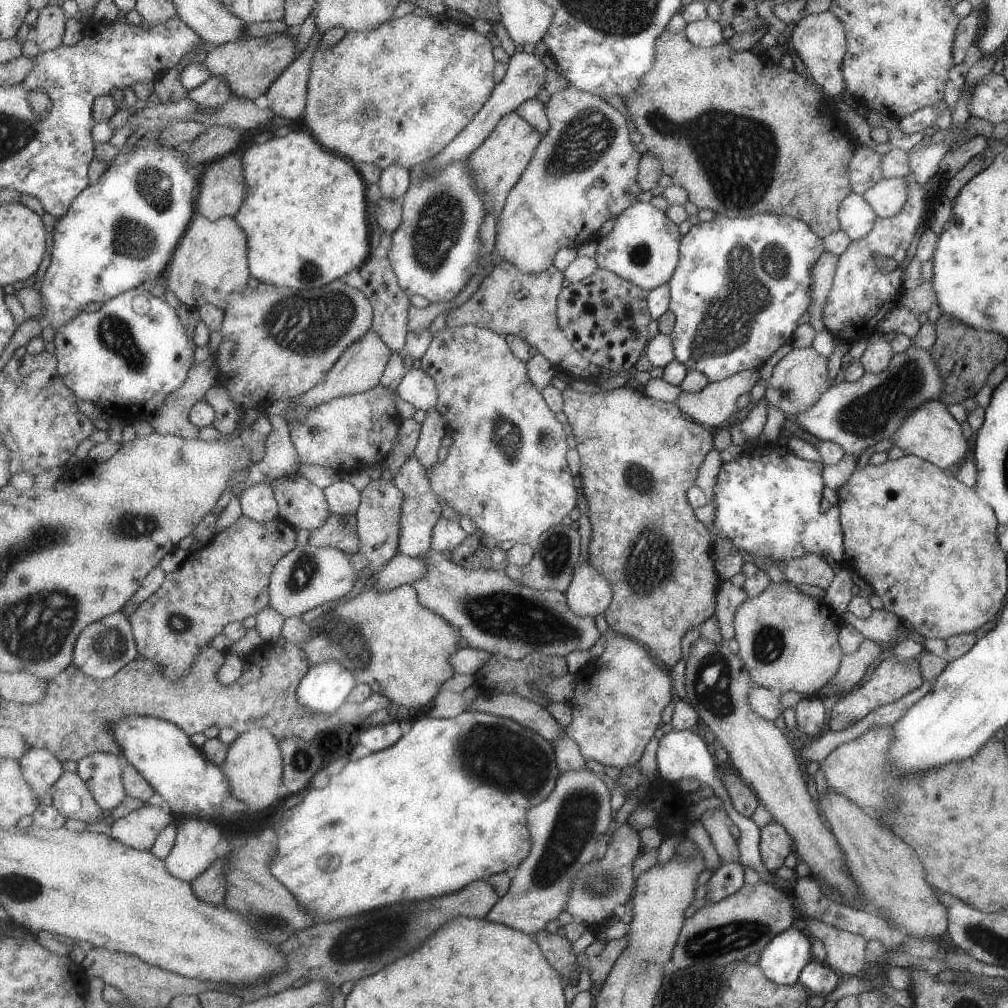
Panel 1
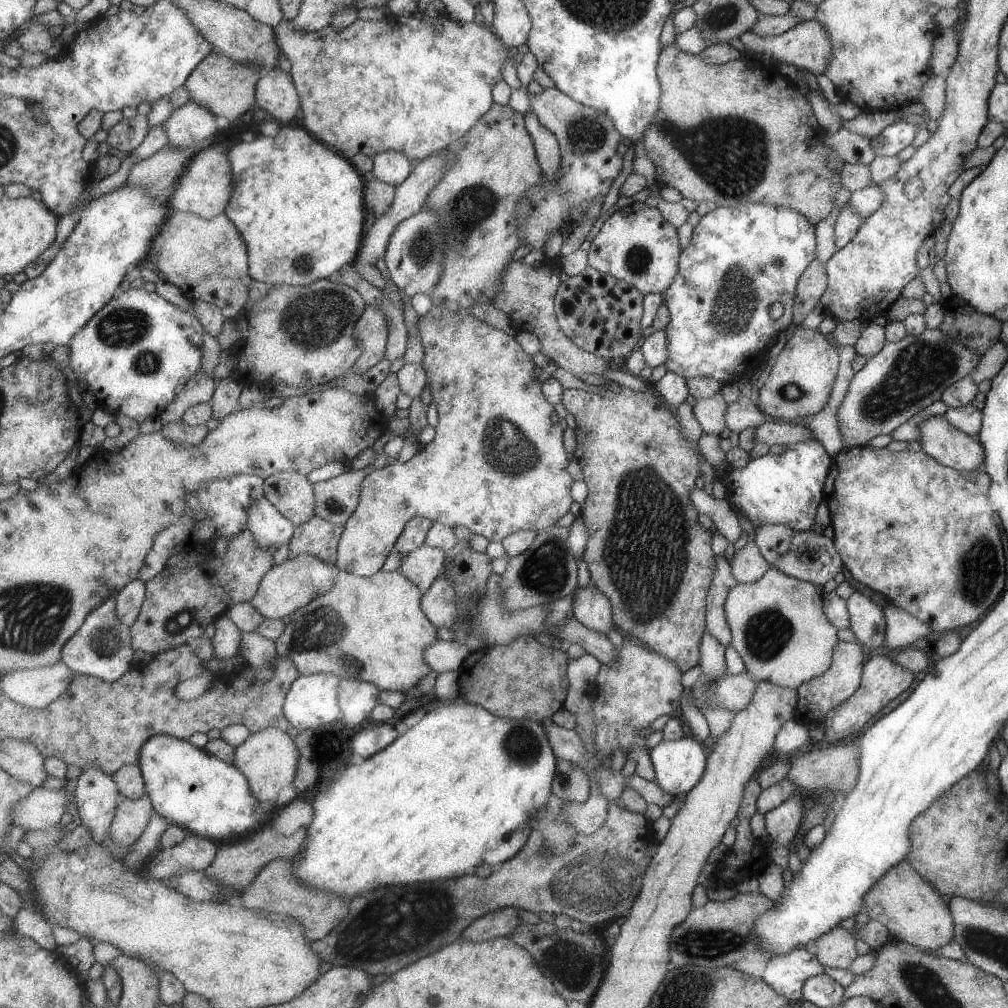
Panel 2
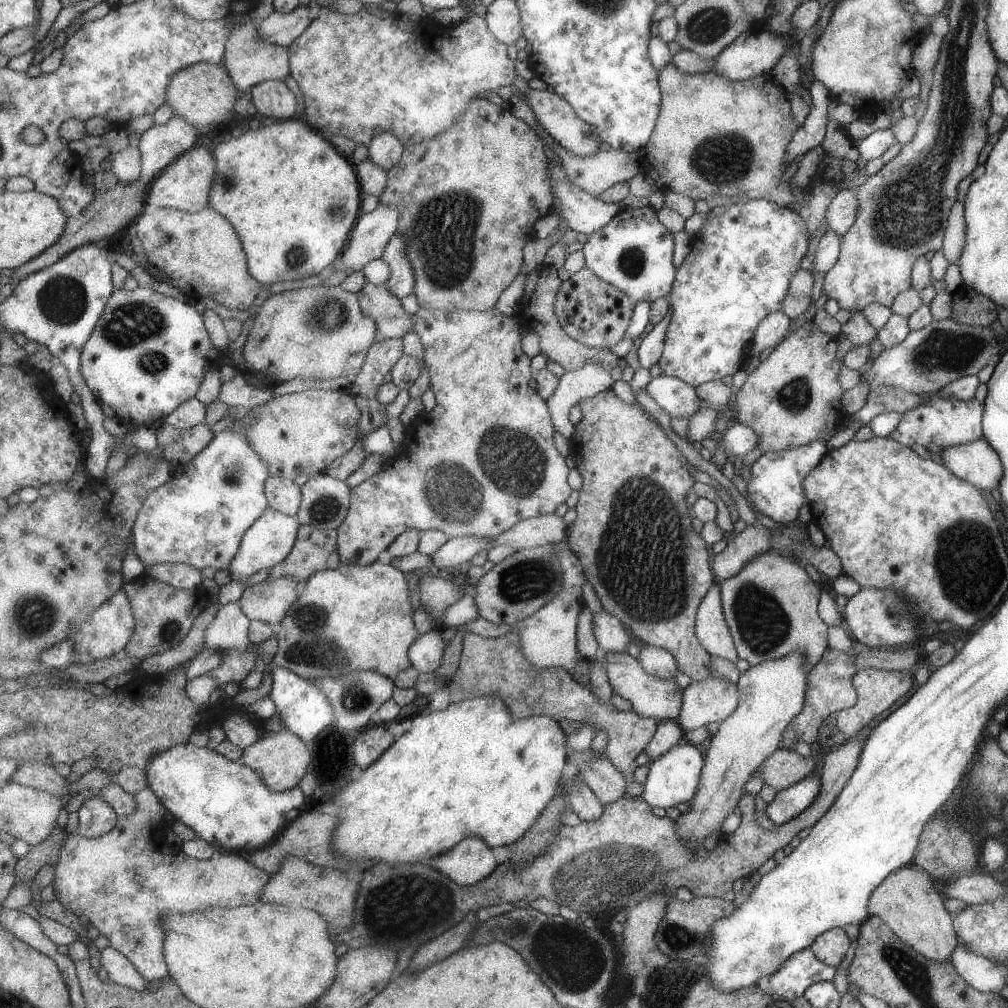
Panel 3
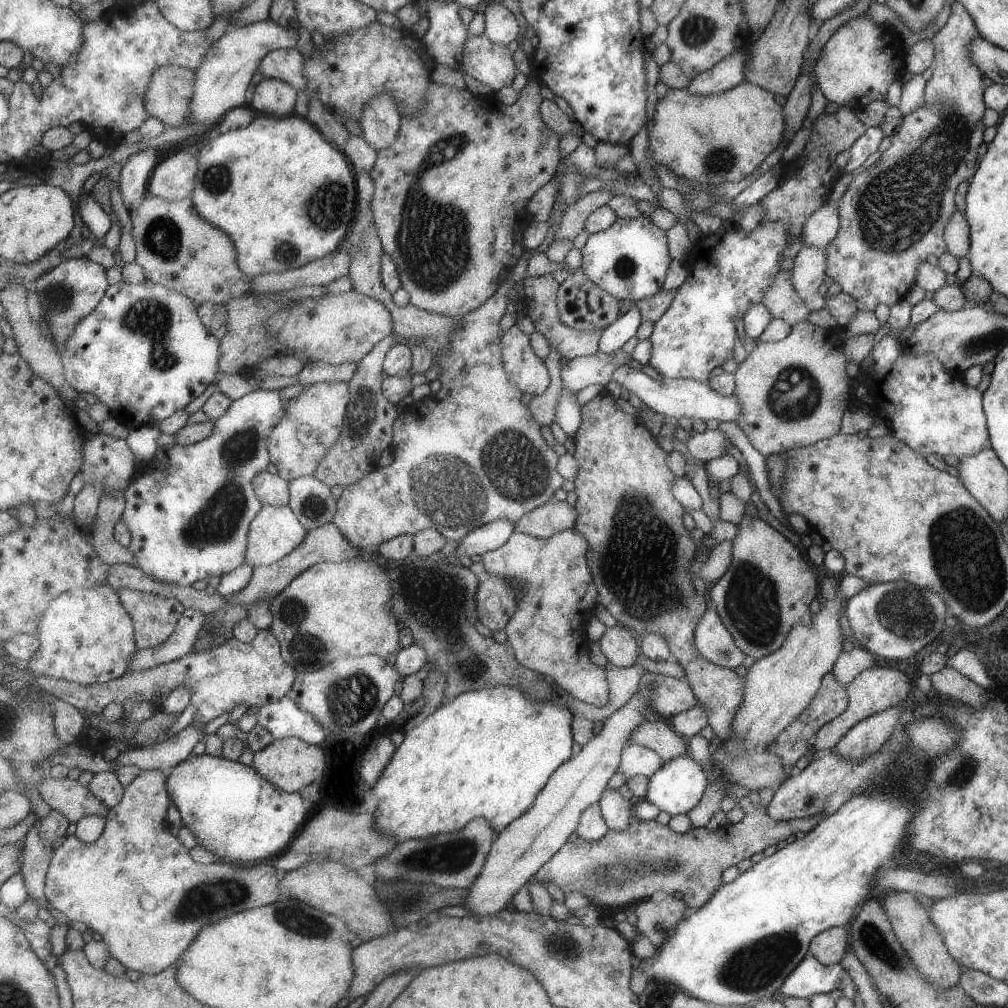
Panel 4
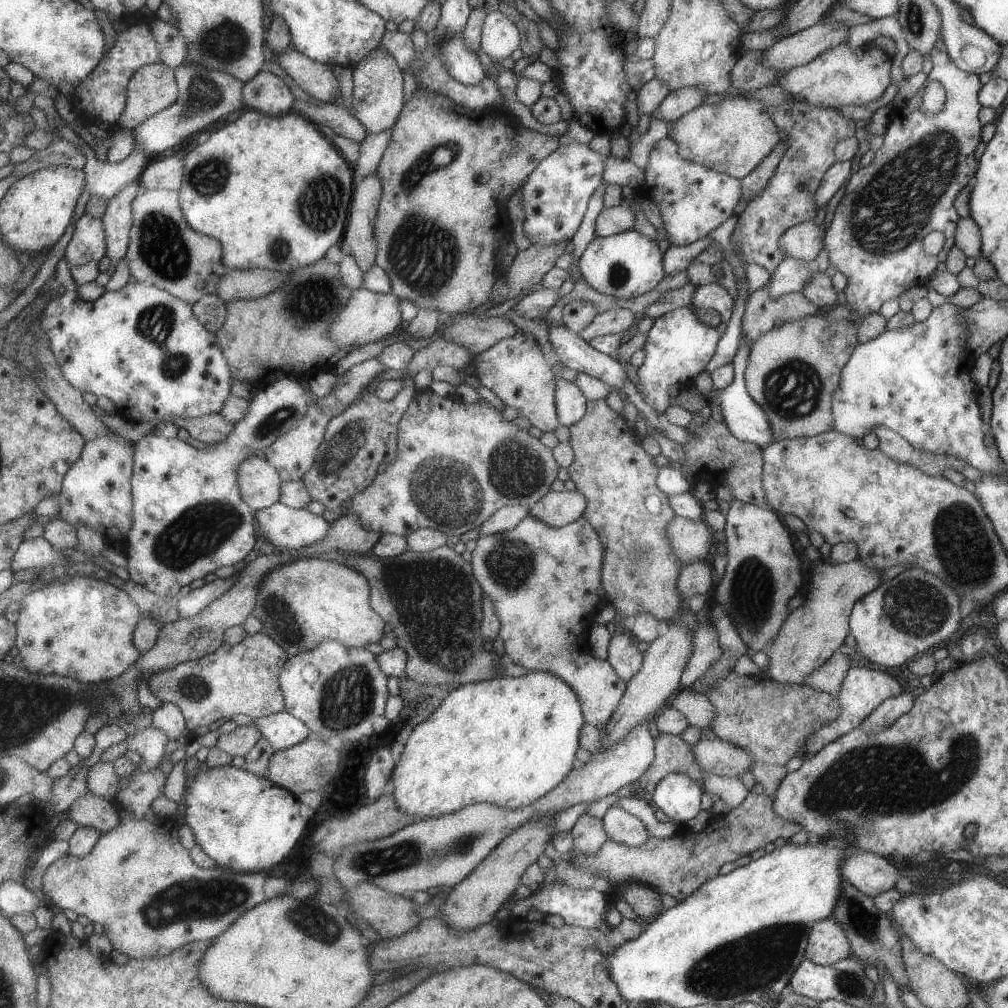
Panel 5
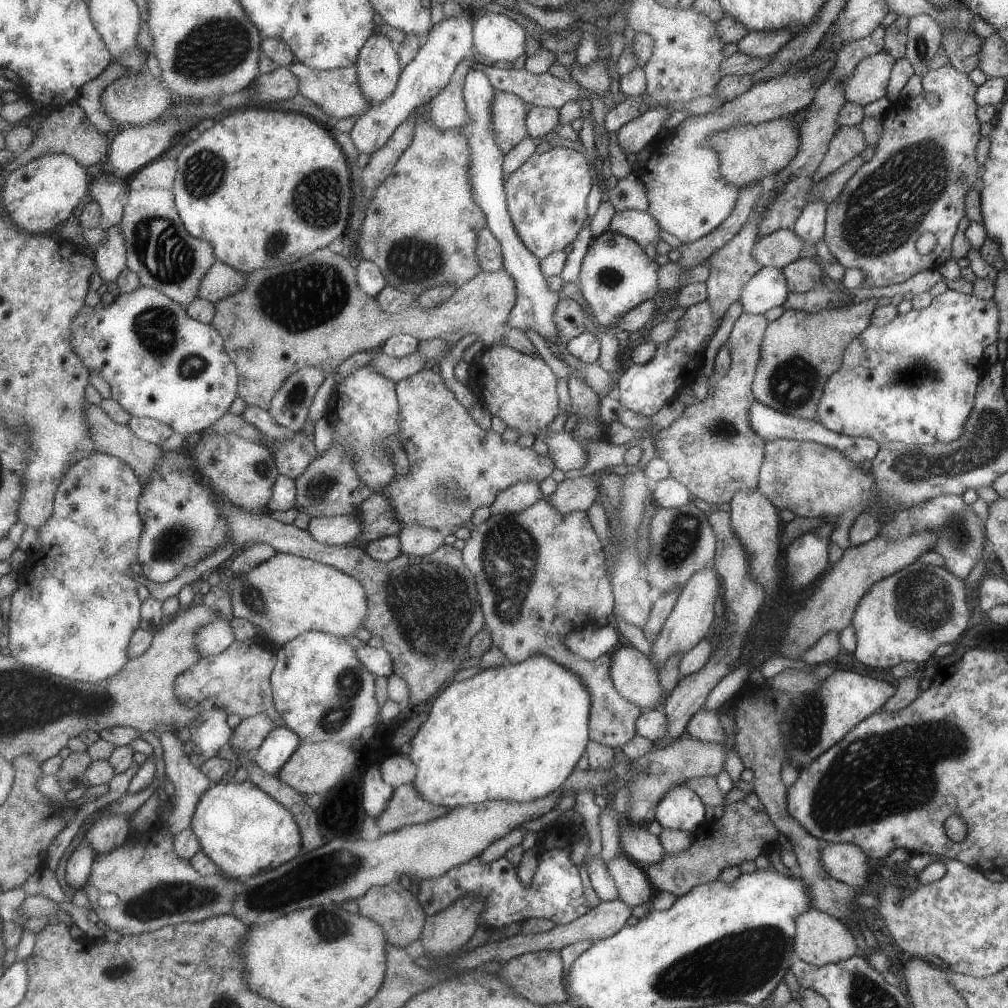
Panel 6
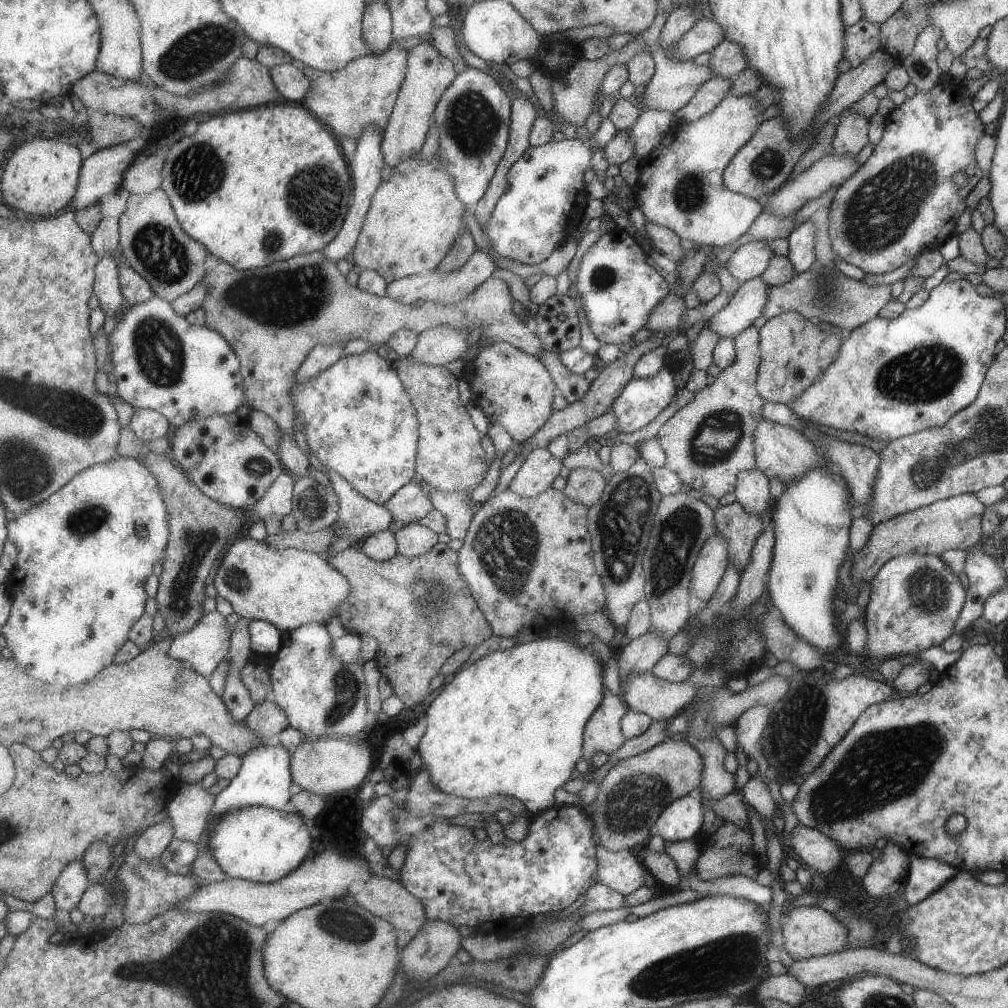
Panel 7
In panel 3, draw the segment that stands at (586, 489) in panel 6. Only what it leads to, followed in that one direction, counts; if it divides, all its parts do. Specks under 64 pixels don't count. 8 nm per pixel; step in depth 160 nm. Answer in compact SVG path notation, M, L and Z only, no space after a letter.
M553 513L531 517L494 538L495 545L511 545L516 549L528 549L564 540L567 526L561 517Z

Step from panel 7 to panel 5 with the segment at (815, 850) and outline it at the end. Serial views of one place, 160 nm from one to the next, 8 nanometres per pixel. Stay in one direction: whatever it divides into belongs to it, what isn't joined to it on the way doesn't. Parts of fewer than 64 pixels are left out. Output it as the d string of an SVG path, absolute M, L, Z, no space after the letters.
M851 850L851 854L847 854L840 872L844 880L872 898L890 888L897 888L895 882L901 877L885 857L861 850Z

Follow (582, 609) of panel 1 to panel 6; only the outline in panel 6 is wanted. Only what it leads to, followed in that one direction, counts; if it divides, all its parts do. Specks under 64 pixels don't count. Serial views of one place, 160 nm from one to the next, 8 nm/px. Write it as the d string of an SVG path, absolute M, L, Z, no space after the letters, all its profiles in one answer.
M621 643L612 654L611 677L616 691L640 709L655 708L663 702L651 660L628 643Z

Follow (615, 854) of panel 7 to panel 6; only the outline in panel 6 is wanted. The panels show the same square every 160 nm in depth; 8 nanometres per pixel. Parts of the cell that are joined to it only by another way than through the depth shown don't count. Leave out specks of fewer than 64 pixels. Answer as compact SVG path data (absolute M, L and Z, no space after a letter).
M618 853L605 866L616 883L618 898L629 908L641 905L651 898L651 884L647 876L629 862L629 857Z

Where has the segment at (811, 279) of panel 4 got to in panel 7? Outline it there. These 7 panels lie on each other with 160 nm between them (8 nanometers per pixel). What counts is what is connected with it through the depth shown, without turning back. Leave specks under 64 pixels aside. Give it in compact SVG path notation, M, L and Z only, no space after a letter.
M759 275L741 283L727 305L707 320L707 328L717 334L718 340L733 339L759 317L767 288L770 286L759 280Z

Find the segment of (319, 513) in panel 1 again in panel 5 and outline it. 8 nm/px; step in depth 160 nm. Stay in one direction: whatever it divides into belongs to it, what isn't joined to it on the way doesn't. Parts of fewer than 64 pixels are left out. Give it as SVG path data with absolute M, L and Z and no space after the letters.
M260 454L242 463L238 468L238 481L243 500L255 513L281 498L283 480L280 472Z

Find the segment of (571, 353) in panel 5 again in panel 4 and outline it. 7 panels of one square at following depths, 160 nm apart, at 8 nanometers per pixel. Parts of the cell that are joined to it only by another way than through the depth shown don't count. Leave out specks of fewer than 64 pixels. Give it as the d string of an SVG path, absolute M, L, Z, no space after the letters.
M627 365L615 368L611 372L609 380L619 385L619 388L625 388L629 393L637 396L647 409L675 420L681 418L681 416L687 416L692 420L707 421L715 419L735 423L737 416L741 416L739 414L741 404L737 402L737 396L733 392L731 394L717 394L707 383L696 382L692 379L670 379L668 377L662 377L661 380L652 380L649 376L629 368Z

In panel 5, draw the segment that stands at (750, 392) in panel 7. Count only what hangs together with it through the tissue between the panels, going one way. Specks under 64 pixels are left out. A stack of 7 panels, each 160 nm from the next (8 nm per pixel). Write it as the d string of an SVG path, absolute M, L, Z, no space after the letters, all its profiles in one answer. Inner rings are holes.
M763 285L748 294L748 299L746 300L742 318L740 320L739 341L745 339L748 342L748 345L751 346L754 340L757 340L762 334L771 330L774 327L773 324L775 324L777 320L781 320L781 322L784 323L789 319L795 320L800 319L805 315L815 315L817 309L819 308L812 302L809 302L801 292L788 292L774 299L771 298L771 295L768 293L768 286ZM710 417L701 426L691 423L687 430L690 432L689 440L682 445L684 458L676 467L688 479L689 484L697 490L699 482L707 484L711 495L718 486L728 486L734 500L754 504L758 507L766 506L765 491L763 487L763 448L753 443L737 440L728 426L723 422L713 421Z

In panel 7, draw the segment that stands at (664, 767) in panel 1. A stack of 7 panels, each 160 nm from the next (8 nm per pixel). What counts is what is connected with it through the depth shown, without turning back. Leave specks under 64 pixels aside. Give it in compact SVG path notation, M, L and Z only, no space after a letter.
M695 793L673 800L655 820L655 832L667 844L693 839L701 826L700 799Z

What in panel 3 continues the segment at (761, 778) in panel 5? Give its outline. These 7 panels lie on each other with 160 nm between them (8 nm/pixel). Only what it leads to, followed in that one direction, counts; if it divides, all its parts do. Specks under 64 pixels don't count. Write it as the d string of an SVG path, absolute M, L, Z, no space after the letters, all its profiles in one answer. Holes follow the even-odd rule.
M610 388L598 392L595 396L581 399L577 406L580 408L582 415L574 424L573 434L569 438L569 447L570 458L574 459L576 470L582 478L582 485L578 491L578 500L574 508L576 518L568 526L564 540L568 541L568 548L579 558L579 562L583 566L584 580L591 584L602 605L602 610L616 616L623 623L623 626L629 630L629 634L635 641L640 644L661 647L666 651L670 650L676 659L679 670L692 681L711 677L708 669L711 658L697 640L695 634L695 612L699 610L700 603L708 592L711 582L713 582L714 574L711 574L709 564L707 564L706 542L703 542L701 536L691 528L691 516L689 516L689 510L687 510L687 504L685 504L685 494L691 488L691 484L694 483L689 470L687 470L687 461L681 458L682 454L675 448L675 444L665 436L665 432L653 422L653 419L647 418L647 414L641 410L641 407L619 400ZM855 645L848 651L839 651L828 647L815 666L807 672L807 690L804 692L804 706L784 728L779 748L789 749L795 741L805 741L808 745L816 742L818 728L829 713L849 708L856 701L856 692L852 685L854 675Z

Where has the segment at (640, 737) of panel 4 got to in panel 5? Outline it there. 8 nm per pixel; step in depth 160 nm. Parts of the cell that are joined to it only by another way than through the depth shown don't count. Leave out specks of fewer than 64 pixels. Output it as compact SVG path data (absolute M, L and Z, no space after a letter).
M659 733L654 739L654 759L640 778L639 795L648 798L656 782L667 773L681 773L703 784L707 776L696 763L692 745L687 744L679 735Z

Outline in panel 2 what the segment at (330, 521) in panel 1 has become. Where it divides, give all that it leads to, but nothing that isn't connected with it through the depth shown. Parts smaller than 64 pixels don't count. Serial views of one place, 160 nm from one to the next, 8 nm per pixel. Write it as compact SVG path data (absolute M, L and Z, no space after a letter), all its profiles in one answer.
M315 515L309 522L296 527L290 543L289 556L311 553L325 562L333 563L338 559L338 544L346 525L338 525Z

